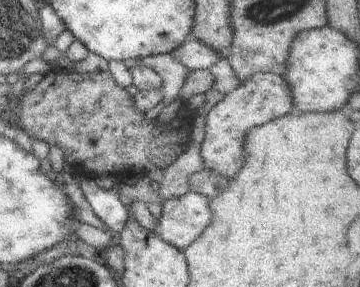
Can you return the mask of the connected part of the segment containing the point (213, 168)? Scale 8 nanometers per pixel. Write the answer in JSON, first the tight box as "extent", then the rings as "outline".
{"extent":[200,72,294,177],"outline":[[[273,72],[254,73],[249,80],[241,82],[239,87],[224,95],[212,107],[205,123],[205,140],[200,146],[200,158],[204,168],[217,176],[235,177],[244,162],[244,143],[246,133],[255,126],[294,112],[292,94],[288,81]]]}

